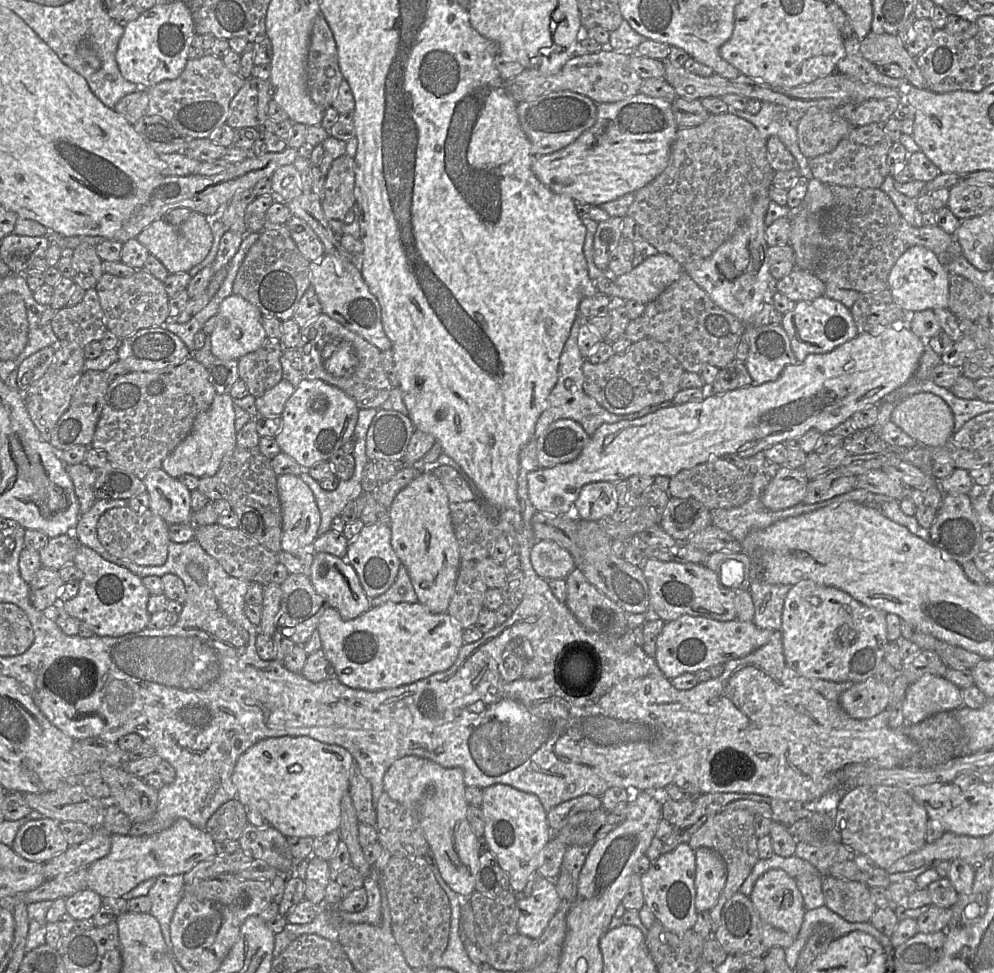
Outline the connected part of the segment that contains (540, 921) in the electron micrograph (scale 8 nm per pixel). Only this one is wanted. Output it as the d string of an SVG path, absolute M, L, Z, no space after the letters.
M541 877L529 896L517 899L517 930L529 938L541 936L560 907L555 881Z

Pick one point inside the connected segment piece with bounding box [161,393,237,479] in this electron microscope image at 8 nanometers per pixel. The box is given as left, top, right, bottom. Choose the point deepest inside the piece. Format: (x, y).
(213, 436)

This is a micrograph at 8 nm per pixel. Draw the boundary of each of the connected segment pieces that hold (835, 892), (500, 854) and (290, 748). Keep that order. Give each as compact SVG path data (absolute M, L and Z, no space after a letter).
M824 876L824 905L849 923L869 922L876 911L869 887L862 882Z
M501 783L483 789L481 809L485 822L483 836L489 850L508 875L511 889L516 893L522 893L529 875L537 871L542 849L552 838L547 812L535 794Z
M280 736L262 739L242 753L236 762L232 782L237 789L237 799L244 806L256 808L271 826L280 831L285 837L321 837L335 830L339 830L341 823L341 800L349 792L351 765L353 756L344 747L337 744L328 744L308 736Z

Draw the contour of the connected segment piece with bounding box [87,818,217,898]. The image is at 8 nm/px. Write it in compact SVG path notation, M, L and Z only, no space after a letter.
M177 819L169 828L152 835L112 835L110 853L88 867L87 889L103 897L122 897L140 883L161 875L178 875L189 872L196 864L215 856L215 840L205 829L192 825L187 819Z

